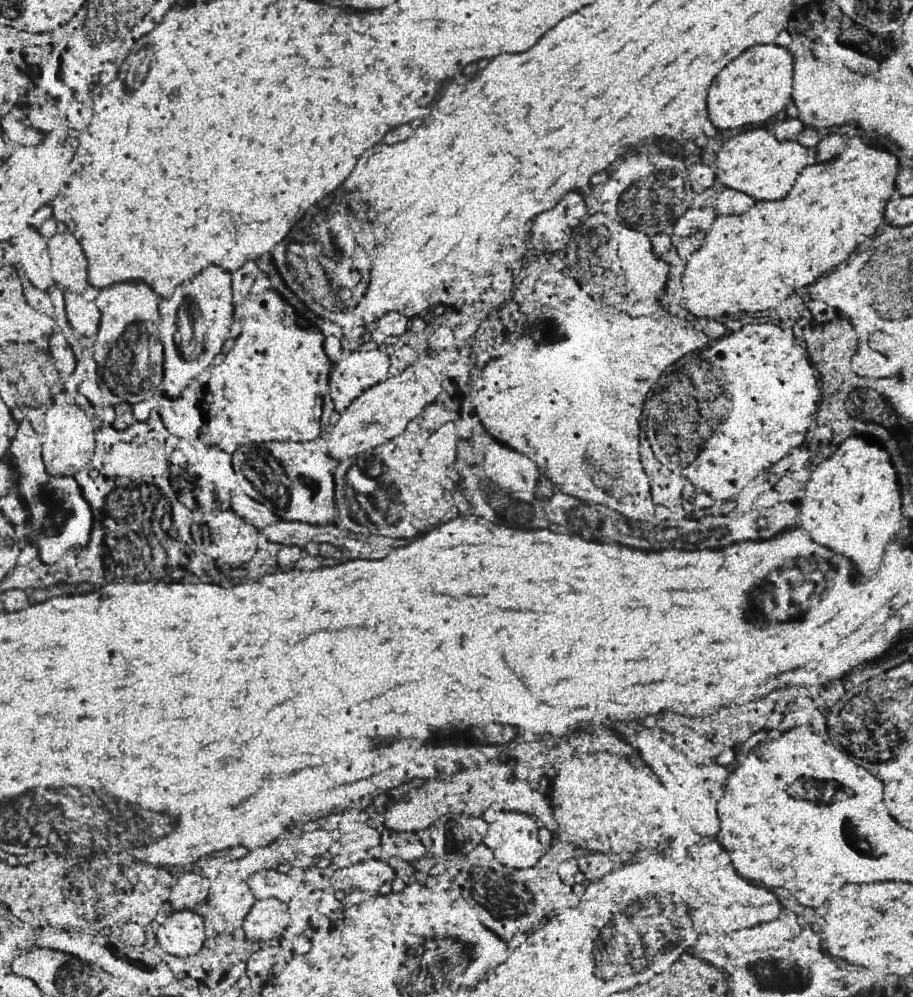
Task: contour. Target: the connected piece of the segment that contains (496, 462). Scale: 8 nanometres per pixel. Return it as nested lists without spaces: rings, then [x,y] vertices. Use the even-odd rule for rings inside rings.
[[[495,443],[491,445],[491,451],[487,453],[487,469],[489,469],[489,475],[495,483],[499,483],[503,489],[509,487],[509,491],[535,491],[535,483],[539,483],[539,467],[535,471],[535,463],[509,449],[507,445],[501,445]],[[531,473],[531,481],[529,481],[529,475]],[[507,485],[507,487],[505,487]]]

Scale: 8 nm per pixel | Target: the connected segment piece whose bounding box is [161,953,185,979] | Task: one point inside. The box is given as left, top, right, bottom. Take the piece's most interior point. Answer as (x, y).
(177, 964)

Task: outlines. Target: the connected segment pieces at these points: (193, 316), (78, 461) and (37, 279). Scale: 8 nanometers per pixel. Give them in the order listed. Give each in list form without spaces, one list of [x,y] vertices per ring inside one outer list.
[[[207,267],[193,281],[177,287],[173,297],[159,305],[159,337],[165,349],[163,387],[167,397],[179,397],[181,391],[205,375],[213,359],[221,353],[233,321],[231,275],[219,267]]]
[[[55,405],[45,415],[45,435],[39,437],[39,453],[45,461],[47,473],[53,477],[73,477],[77,471],[89,467],[89,459],[95,451],[93,425],[77,413],[71,405]]]
[[[25,231],[19,237],[11,239],[9,245],[15,247],[15,251],[21,257],[21,265],[29,277],[29,281],[35,287],[45,287],[49,283],[47,271],[49,271],[49,255],[47,255],[47,241],[35,231]]]

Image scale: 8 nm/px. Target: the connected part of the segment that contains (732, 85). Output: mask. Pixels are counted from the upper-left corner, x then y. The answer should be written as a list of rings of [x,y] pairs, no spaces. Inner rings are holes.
[[[757,45],[731,61],[709,85],[707,111],[709,121],[717,129],[737,129],[743,125],[757,125],[769,121],[785,109],[793,91],[793,55],[789,47]]]

